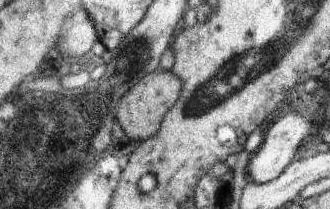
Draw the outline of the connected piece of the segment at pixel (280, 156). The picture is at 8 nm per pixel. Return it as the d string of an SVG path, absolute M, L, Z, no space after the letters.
M285 109L279 120L270 128L265 136L263 147L256 153L249 163L248 178L257 183L271 183L279 179L288 170L288 167L300 157L303 146L314 135L312 120L307 119L304 110Z

